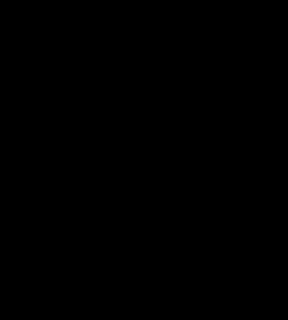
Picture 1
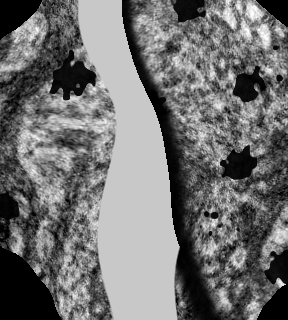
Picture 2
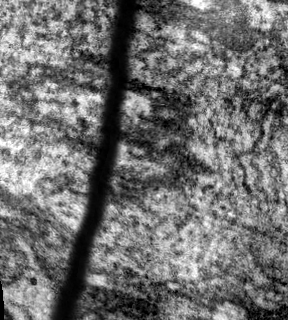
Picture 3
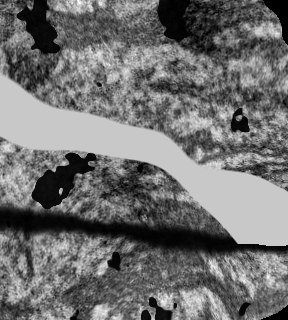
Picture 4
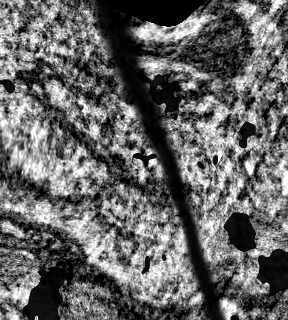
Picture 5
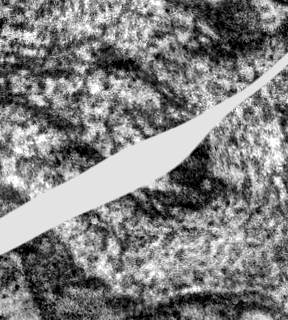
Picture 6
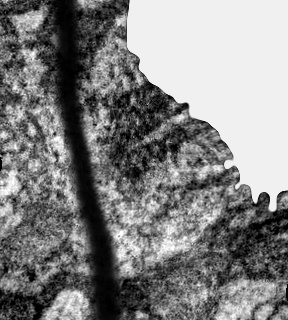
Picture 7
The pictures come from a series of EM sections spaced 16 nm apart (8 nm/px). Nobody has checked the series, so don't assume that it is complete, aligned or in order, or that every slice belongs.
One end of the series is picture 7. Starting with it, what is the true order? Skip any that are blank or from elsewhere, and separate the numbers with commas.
7, 4, 2, 5, 6, 3

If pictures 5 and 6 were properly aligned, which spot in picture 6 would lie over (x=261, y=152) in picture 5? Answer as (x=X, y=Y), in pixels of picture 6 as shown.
(x=287, y=167)

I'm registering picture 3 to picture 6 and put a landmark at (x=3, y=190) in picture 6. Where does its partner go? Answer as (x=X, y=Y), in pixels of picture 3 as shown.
(x=20, y=201)

